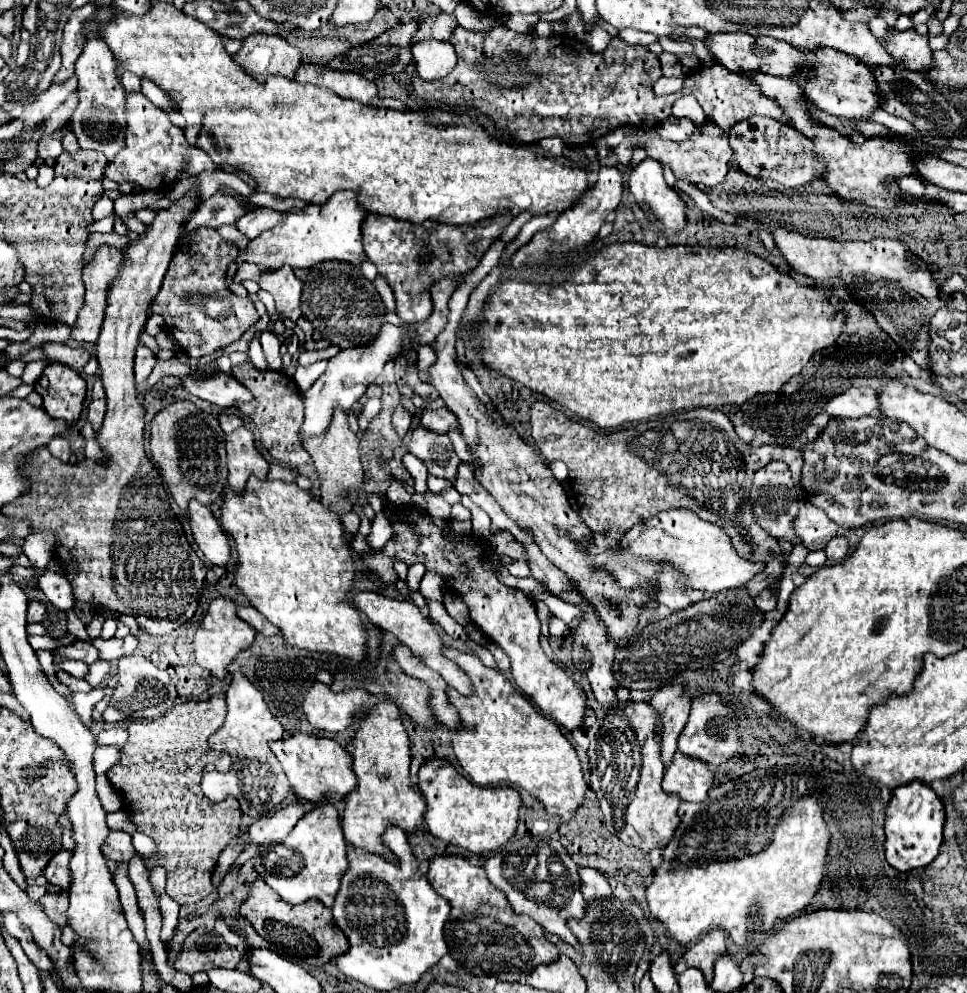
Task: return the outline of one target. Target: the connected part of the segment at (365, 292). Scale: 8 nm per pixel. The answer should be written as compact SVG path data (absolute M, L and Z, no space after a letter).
M323 262L309 270L307 282L303 284L301 310L303 316L311 320L315 330L341 348L359 346L373 340L385 322L385 304L381 302L373 282L363 276L361 268L345 262Z

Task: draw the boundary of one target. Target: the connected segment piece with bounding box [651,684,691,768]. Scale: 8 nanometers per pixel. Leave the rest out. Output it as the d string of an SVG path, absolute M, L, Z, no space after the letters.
M669 684L657 690L657 694L651 700L651 706L663 714L663 726L661 726L661 756L665 768L671 764L671 758L675 754L675 742L679 740L679 734L689 718L689 706L691 698L687 696L685 688L681 684Z

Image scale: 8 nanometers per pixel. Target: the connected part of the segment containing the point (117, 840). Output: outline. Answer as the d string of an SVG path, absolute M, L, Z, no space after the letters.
M109 830L107 842L103 844L103 854L113 862L129 862L135 856L131 834L123 830Z

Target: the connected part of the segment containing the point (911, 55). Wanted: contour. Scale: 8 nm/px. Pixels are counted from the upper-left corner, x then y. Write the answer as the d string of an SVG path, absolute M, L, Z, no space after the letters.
M915 28L905 32L893 30L893 34L885 40L885 48L897 60L899 68L909 68L913 72L919 72L929 82L927 70L933 64L929 36L919 36Z

